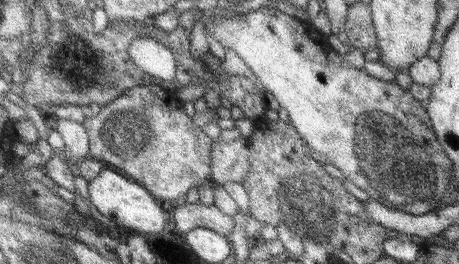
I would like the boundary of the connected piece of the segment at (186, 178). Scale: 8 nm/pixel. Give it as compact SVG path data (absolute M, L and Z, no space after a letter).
M162 84L138 86L128 90L122 97L117 97L111 104L102 107L97 116L88 114L85 126L91 137L91 158L124 171L132 179L136 179L137 183L143 184L157 199L175 203L178 197L186 197L194 186L219 186L215 183L212 172L216 135L196 125L176 93Z

